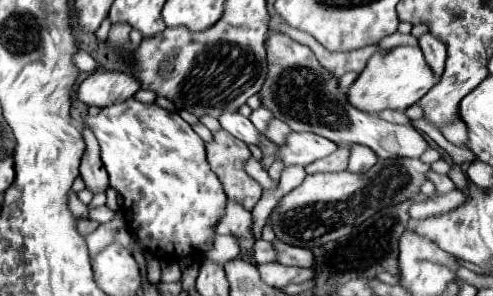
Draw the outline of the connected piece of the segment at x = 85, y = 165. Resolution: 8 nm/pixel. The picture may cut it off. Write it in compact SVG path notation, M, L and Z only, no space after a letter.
M84 130L84 140L86 140L86 152L82 156L80 176L92 194L102 194L108 190L108 174L100 162L100 146L96 146L96 138L92 138L88 130Z

